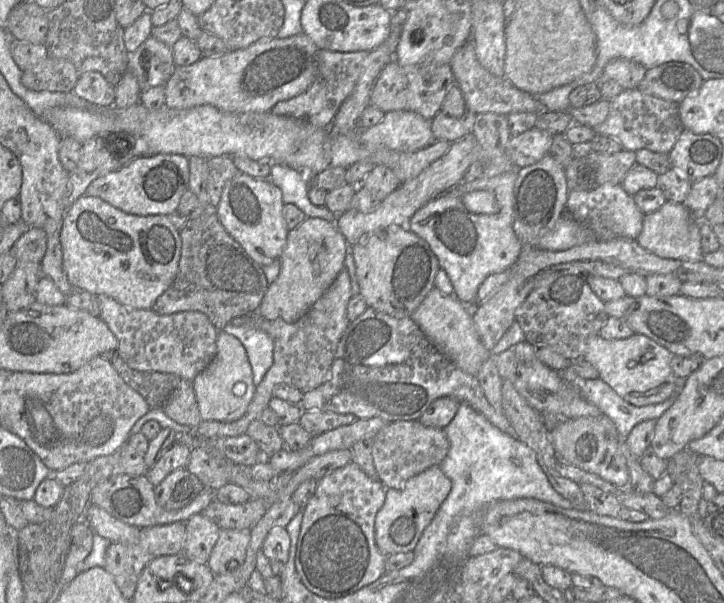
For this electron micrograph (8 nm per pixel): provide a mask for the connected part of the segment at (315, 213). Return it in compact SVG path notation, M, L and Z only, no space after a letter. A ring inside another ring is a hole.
M272 164L268 180L282 192L284 204L294 204L307 218L320 218L334 222L337 216L327 207L316 206L308 198L308 177L303 172L282 164Z

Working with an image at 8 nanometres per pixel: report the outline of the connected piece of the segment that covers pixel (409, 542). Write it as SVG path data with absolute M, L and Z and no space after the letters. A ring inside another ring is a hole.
M434 465L410 478L401 488L387 488L386 499L375 519L375 540L386 556L414 551L422 533L429 525L451 491L452 482L440 465Z

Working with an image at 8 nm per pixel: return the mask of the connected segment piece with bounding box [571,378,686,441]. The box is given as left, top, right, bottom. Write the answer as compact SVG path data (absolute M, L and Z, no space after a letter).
M600 378L571 381L581 396L615 424L621 440L626 440L633 427L643 421L658 420L681 394L686 379L677 379L673 394L665 401L637 407L623 400L608 384Z

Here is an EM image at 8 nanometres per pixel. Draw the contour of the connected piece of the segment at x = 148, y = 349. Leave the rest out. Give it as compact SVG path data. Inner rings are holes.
M97 296L99 318L117 339L116 353L133 370L173 374L193 381L214 359L219 330L202 312L160 315L153 310L127 308L112 298Z

